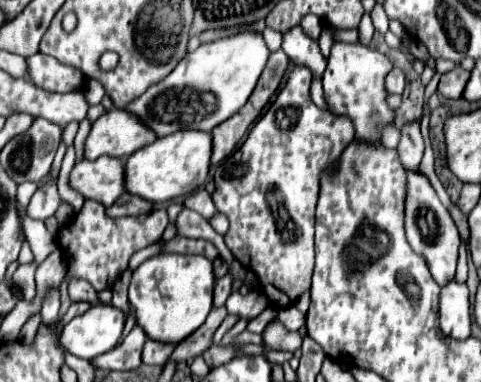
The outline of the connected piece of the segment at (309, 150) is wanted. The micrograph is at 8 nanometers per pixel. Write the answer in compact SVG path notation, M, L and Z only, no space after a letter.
M294 64L286 86L280 90L266 114L254 124L246 142L234 154L230 154L214 174L216 190L212 200L230 220L230 230L224 236L224 242L244 268L256 272L264 294L278 308L292 306L296 298L310 288L310 278L314 272L314 212L320 196L320 176L324 172L330 174L338 170L344 146L354 140L352 122L346 118L336 118L334 114L328 114L328 110L320 110L310 100L308 88L310 70Z

